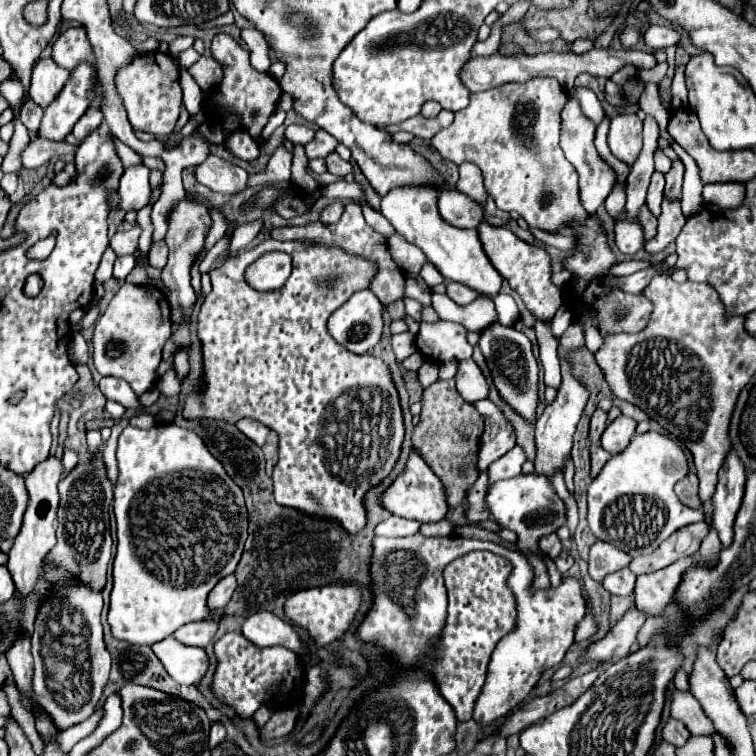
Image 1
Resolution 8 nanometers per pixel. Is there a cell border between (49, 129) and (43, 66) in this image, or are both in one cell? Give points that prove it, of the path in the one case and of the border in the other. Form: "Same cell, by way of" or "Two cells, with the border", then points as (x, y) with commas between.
Two cells, with the border (45, 110), (56, 100), (56, 97), (58, 97), (60, 91), (66, 86), (66, 83), (70, 78), (70, 72)

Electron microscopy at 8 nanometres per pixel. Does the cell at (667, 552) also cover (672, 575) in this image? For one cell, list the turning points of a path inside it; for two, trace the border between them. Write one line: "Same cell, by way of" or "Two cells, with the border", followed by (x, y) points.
Two cells, with the border (637, 576), (659, 571), (660, 569), (668, 567), (668, 565), (671, 565), (672, 563), (682, 560), (686, 557), (696, 557)

